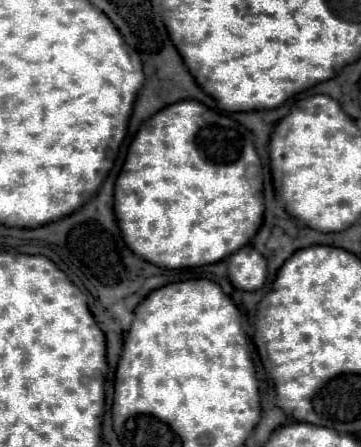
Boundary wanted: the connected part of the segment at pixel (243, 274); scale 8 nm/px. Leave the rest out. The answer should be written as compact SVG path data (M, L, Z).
M240 248L228 258L228 276L238 290L260 290L266 280L266 260L252 248Z

